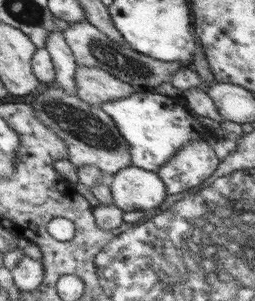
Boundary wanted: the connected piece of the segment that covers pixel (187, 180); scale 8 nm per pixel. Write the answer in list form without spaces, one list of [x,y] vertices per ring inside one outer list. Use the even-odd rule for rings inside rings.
[[[199,140],[199,142],[187,144],[183,150],[179,150],[179,152],[169,160],[169,163],[166,163],[156,174],[165,184],[169,195],[179,194],[205,182],[207,178],[216,172],[220,161],[213,147],[205,140]]]

